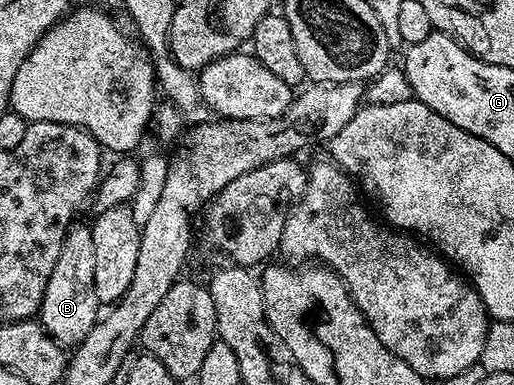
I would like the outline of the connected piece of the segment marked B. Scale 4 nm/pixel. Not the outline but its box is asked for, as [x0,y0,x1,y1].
[38,223,102,347]

